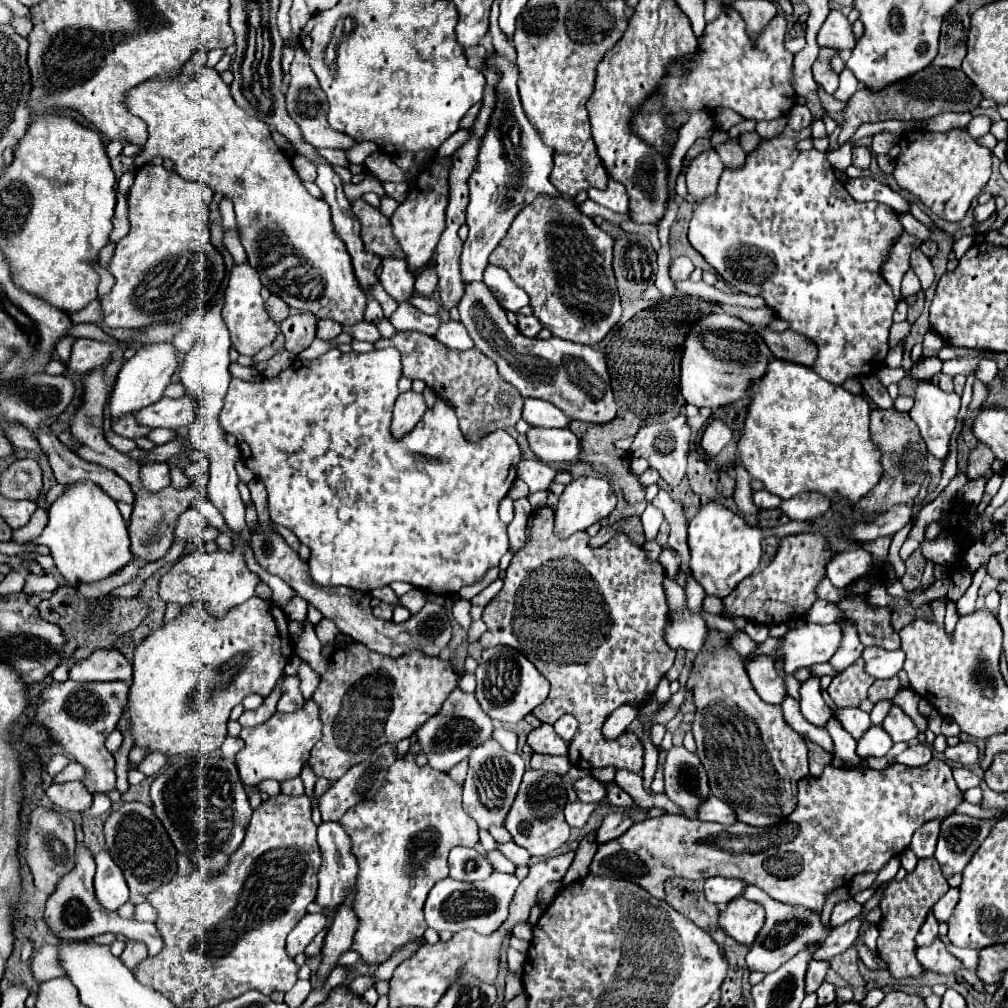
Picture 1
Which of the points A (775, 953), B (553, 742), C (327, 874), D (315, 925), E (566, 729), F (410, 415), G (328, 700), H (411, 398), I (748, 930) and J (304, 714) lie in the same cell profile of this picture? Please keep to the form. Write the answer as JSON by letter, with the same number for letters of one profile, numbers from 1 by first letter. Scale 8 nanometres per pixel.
{"A":1,"B":2,"C":3,"D":4,"E":5,"F":6,"G":7,"H":6,"I":8,"J":9}

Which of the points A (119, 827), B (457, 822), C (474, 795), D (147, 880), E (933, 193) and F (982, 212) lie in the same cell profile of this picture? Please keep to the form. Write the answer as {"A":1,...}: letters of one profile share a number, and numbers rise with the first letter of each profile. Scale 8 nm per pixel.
{"A":1,"B":2,"C":3,"D":1,"E":4,"F":5}

